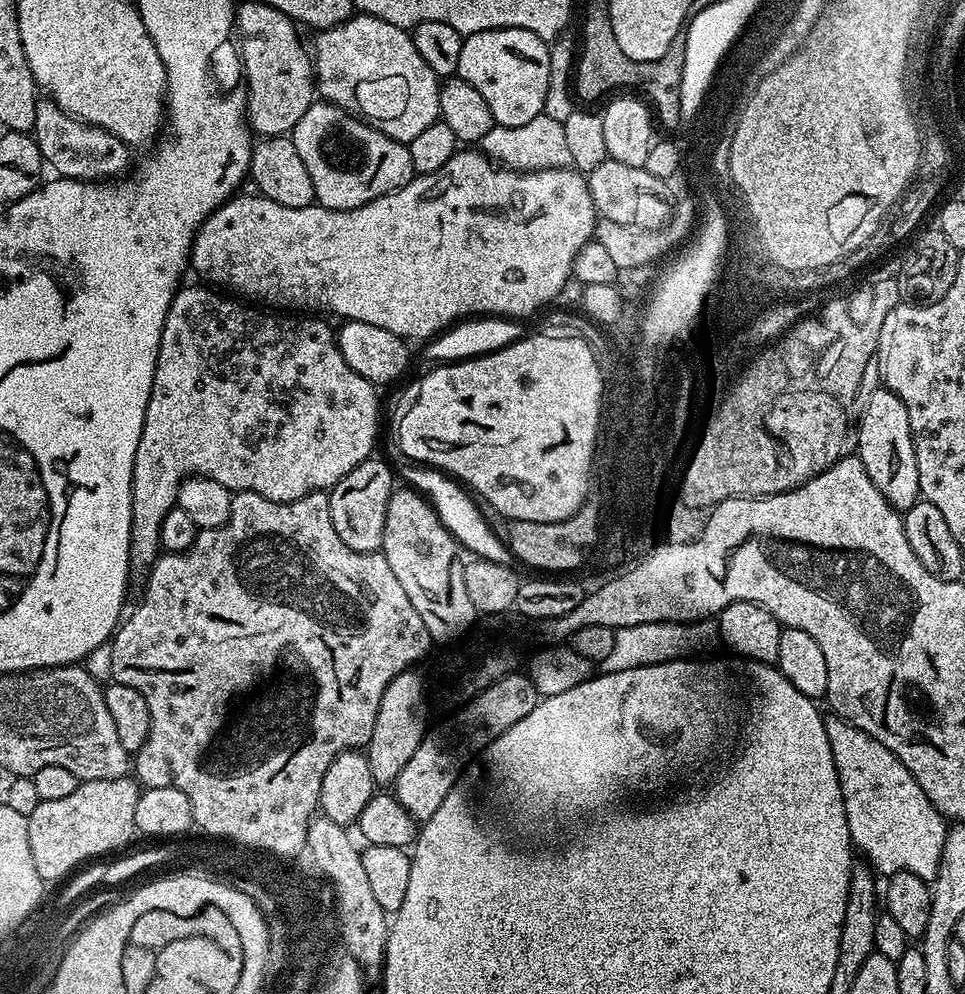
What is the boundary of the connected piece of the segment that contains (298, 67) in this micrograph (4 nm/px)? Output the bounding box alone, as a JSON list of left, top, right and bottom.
[234,2,314,137]

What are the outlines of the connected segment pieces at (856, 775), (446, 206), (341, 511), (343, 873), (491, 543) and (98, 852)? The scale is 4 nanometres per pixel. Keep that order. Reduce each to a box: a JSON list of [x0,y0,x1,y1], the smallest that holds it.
[[824,714,949,882],[190,150,598,342],[328,460,394,552],[307,814,390,977],[404,464,514,564],[27,776,141,881]]

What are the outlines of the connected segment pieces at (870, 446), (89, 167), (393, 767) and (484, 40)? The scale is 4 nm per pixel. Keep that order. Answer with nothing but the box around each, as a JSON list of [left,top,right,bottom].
[[858,386,921,510],[31,98,129,182],[366,670,428,786],[456,28,550,126]]

